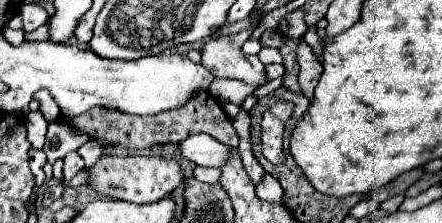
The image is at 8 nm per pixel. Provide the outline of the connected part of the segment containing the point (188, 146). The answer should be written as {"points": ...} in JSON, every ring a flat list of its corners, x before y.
{"points":[[190,135,188,139,178,143,178,149,184,159,192,161,200,167,222,167,228,159,228,147,212,139,210,135]]}

